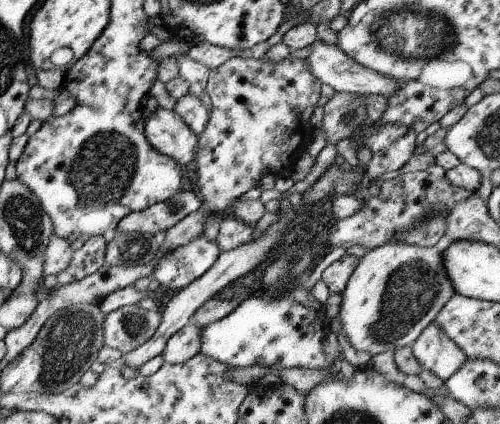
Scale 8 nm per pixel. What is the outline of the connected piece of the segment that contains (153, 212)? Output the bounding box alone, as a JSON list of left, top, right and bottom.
[115,188,201,235]

